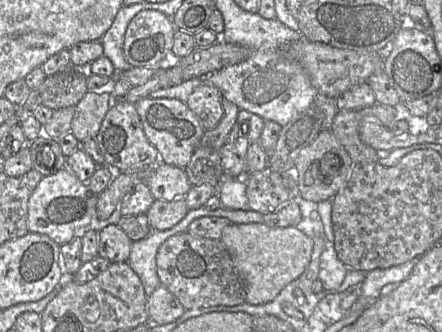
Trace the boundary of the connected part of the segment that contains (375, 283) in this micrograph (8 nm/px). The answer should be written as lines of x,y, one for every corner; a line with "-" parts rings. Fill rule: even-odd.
413,258
397,266
367,272
361,283
360,297
356,302
361,302
365,307
371,306
385,290
406,280
411,275
418,259

